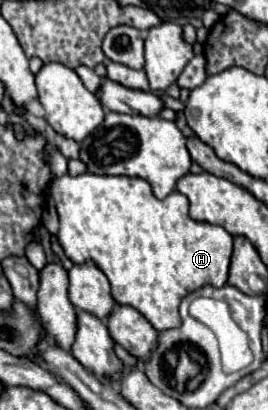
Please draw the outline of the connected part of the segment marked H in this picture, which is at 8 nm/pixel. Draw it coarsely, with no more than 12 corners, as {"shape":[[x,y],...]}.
{"shape":[[145,179],[47,187],[57,241],[157,331],[227,283],[233,237]]}

